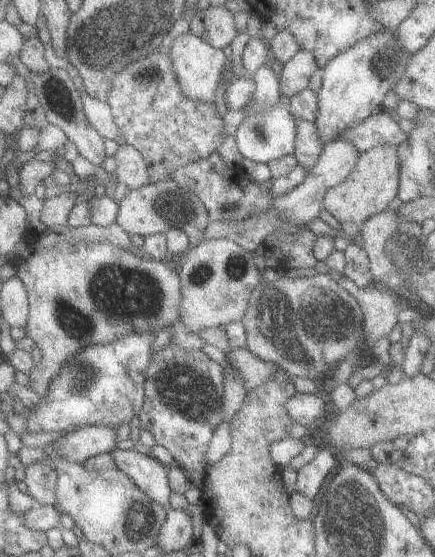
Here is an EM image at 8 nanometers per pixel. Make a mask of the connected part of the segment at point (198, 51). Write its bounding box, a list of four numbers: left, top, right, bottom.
[165,32,229,102]

